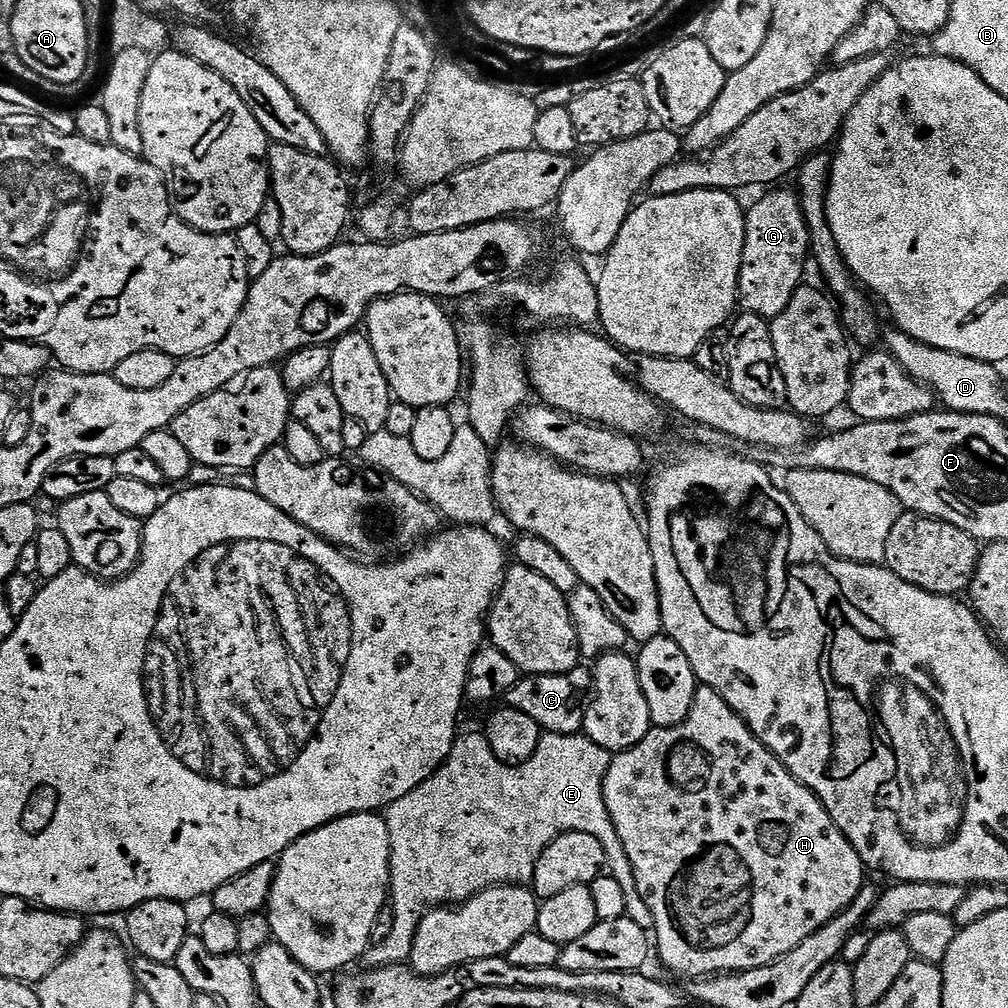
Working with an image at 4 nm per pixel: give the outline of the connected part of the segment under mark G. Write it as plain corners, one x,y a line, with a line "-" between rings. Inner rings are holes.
785,186
768,190
744,218
744,249
740,267
738,304
745,312
753,312
772,321
790,304
790,298
802,287
804,263
809,263
808,227
802,214
800,197

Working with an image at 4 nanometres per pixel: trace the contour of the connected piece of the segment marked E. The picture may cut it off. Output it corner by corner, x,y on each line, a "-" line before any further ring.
483,731
468,732
457,735
455,742
452,744
450,754
446,758
446,762
442,762
442,766
430,778
426,778
426,782
422,782
422,786
418,786
414,790
410,790
410,794
406,794
402,798
398,798
398,802
394,802
388,808
383,809
382,815
386,822
386,830
390,830
390,912
392,908
392,925
388,928
388,937
375,946
369,947
366,956
368,968
384,968
388,964
404,964
412,955
412,947
414,946
414,938
418,926
422,922
422,918
433,908
441,906
459,906
465,900
469,900
472,896
476,896
479,892
485,892
488,888
499,888
502,884
514,884
517,886
531,885
534,878
534,866
536,859
542,854
542,850
546,850
546,846
550,846
550,842
554,842
554,838
558,838
564,832
581,832
582,834
594,834
594,838
598,838
598,842
602,842
602,850
604,851
604,863
610,866
610,875
614,877
622,886
622,891
626,894
626,910
628,911
628,919
633,920
637,926
642,926
642,930
649,934
655,933
654,914
650,914
650,906
646,906
646,902
642,902
642,894
638,894
638,882
634,882
634,866
630,866
630,858
626,858
626,850
622,846
622,838
618,838
618,830
614,830
614,822
610,822
610,814
606,810
606,802
604,801
604,779
606,778
606,770
610,766
613,753
608,752
602,746
598,746
594,741
583,734
574,736
559,736
553,732
541,735
538,742
538,750
532,755
525,764
511,765
504,764
494,754
494,750
490,750
488,739
484,737

